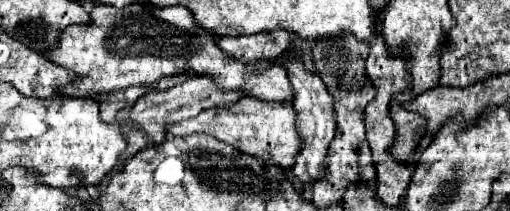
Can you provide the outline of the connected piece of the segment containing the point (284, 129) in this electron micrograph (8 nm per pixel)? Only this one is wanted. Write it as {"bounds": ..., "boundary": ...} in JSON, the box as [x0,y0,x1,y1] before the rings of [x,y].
{"bounds":[169,96,303,168],"boundary":[[[245,96],[239,102],[231,104],[231,108],[233,112],[229,114],[217,112],[217,108],[205,110],[195,118],[181,120],[169,126],[169,132],[173,136],[189,136],[195,132],[203,132],[265,162],[271,160],[283,168],[291,168],[295,164],[295,158],[303,148],[303,138],[297,132],[297,110],[293,108],[291,102],[267,102]]]}

